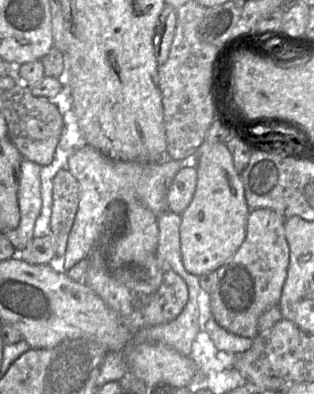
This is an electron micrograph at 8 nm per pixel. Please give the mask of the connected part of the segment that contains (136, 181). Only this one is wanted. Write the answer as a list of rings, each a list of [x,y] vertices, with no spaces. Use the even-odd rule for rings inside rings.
[[[86,144],[68,160],[68,170],[79,183],[79,205],[70,231],[65,252],[65,270],[87,259],[96,245],[104,245],[106,250],[111,240],[104,235],[104,222],[109,206],[120,200],[139,200],[157,216],[167,209],[167,191],[175,175],[190,165],[189,160],[164,158],[158,162],[128,162],[111,159],[92,146]]]

